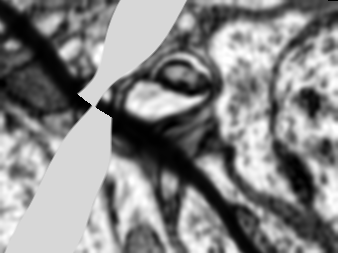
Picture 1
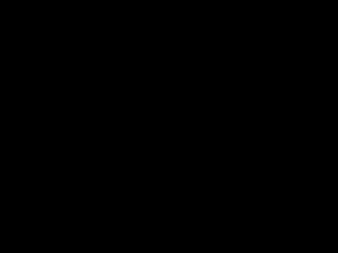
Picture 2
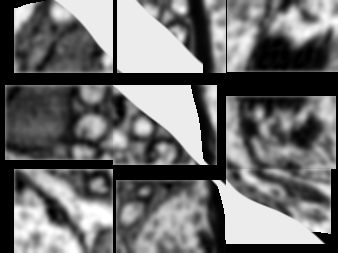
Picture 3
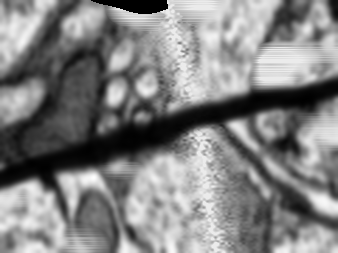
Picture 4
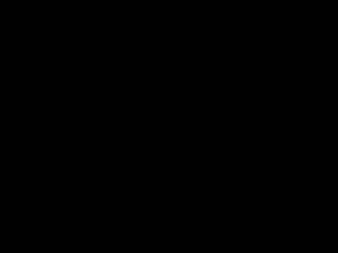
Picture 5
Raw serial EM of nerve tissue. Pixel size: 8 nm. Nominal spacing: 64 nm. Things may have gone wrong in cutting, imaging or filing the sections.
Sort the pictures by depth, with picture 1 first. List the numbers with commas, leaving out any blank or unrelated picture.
1, 3, 4

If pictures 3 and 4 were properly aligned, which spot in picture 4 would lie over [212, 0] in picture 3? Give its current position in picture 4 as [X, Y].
[213, 43]

